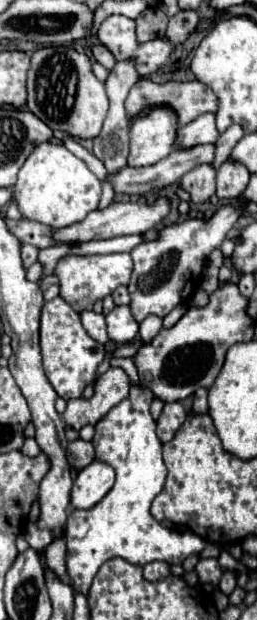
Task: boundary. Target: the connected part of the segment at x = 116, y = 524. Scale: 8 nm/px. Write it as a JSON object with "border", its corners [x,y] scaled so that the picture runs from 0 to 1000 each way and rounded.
{"border":[[[510,624],[510,634],[486,647],[471,647],[463,653],[447,653],[377,685],[370,685],[370,705],[362,705],[362,718],[370,718],[370,737],[401,747],[424,747],[447,763],[463,766],[440,789],[354,821],[284,821],[261,847],[253,847],[253,876],[261,876],[261,924],[284,934],[284,947],[339,960],[354,937],[370,931],[370,924],[385,921],[385,915],[440,902],[440,898],[479,898],[486,905],[518,908],[518,911],[572,911],[588,905],[642,905],[658,911],[673,908],[712,908],[743,892],[782,892],[798,882],[798,873],[774,869],[774,863],[720,856],[720,860],[689,860],[665,853],[626,850],[595,831],[580,827],[588,821],[588,808],[619,798],[619,792],[634,789],[642,779],[642,747],[626,740],[626,711],[603,702],[603,679],[580,666],[580,653],[595,647],[595,634],[564,624]]]}

